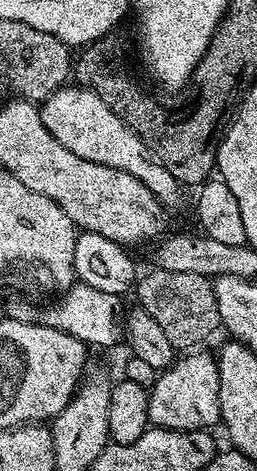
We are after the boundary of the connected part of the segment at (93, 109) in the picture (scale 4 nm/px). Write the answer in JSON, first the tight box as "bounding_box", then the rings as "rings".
{"bounding_box":[40,85,180,209],"rings":[[[63,85],[53,91],[47,99],[41,100],[40,110],[44,129],[48,129],[48,133],[52,133],[52,137],[56,137],[60,145],[64,145],[64,149],[76,153],[76,157],[84,157],[84,161],[132,173],[132,177],[148,185],[148,189],[161,201],[163,207],[173,209],[177,205],[180,190],[178,180],[154,157],[141,137],[123,123],[120,116],[112,113],[106,102],[89,87]]]}

